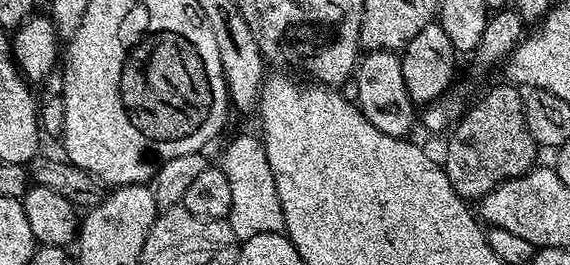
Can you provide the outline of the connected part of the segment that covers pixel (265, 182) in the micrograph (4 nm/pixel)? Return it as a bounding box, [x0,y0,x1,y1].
[221,134,282,241]

